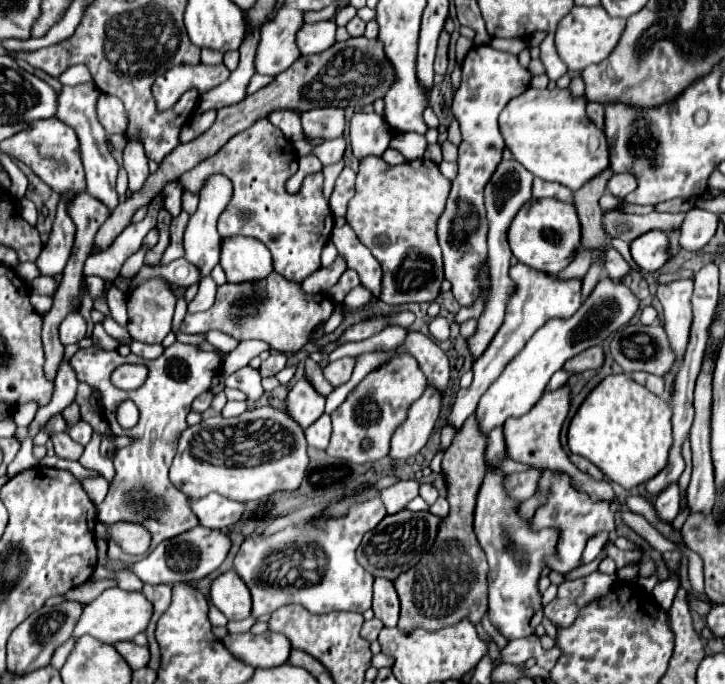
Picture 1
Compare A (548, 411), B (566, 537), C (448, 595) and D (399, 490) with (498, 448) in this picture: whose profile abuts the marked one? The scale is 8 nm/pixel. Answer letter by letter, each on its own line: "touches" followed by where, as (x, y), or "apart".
A: touches (504, 441)
B: touches (541, 529)
C: touches (479, 543)
D: apart

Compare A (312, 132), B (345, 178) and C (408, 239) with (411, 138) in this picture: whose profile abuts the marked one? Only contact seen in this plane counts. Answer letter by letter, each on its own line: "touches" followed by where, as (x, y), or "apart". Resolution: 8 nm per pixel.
A: apart
B: apart
C: touches (414, 159)

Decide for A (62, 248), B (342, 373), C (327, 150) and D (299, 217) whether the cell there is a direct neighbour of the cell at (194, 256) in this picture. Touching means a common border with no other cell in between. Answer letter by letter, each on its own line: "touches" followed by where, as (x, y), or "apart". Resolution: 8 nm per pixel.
A: apart
B: apart
C: apart
D: touches (228, 202)

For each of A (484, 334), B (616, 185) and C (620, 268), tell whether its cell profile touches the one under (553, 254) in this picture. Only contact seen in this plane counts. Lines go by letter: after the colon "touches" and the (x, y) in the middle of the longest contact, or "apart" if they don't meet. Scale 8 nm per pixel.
A: touches (509, 223)
B: apart
C: apart

